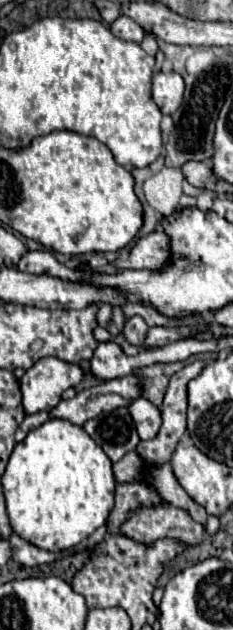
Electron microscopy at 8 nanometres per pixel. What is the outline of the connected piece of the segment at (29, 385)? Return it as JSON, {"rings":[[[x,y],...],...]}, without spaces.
{"rings":[[[40,358],[30,370],[24,372],[22,380],[20,380],[20,388],[22,388],[22,404],[26,414],[36,414],[42,410],[52,410],[58,402],[60,402],[60,394],[70,388],[70,386],[78,386],[84,378],[84,370],[78,364],[70,364],[70,362],[62,362],[60,358]]]}

